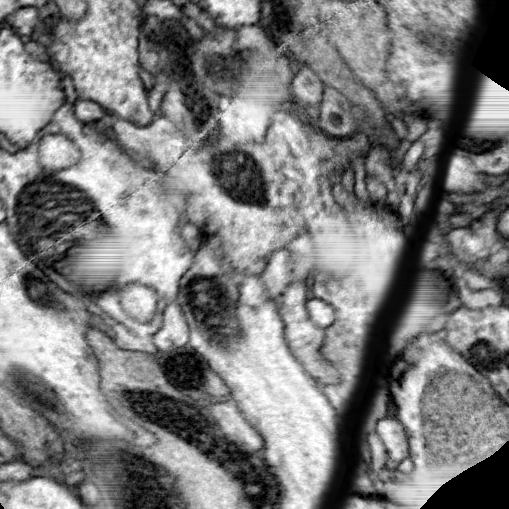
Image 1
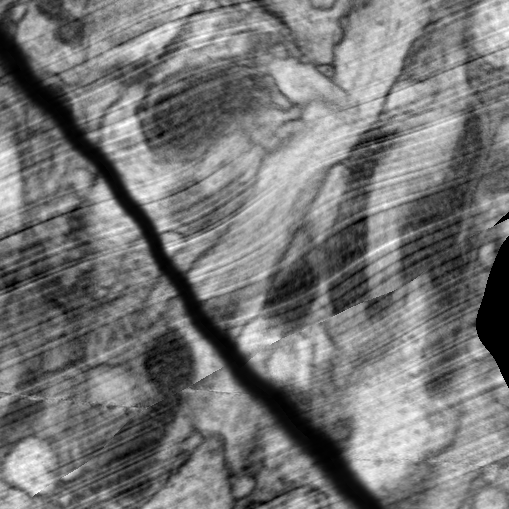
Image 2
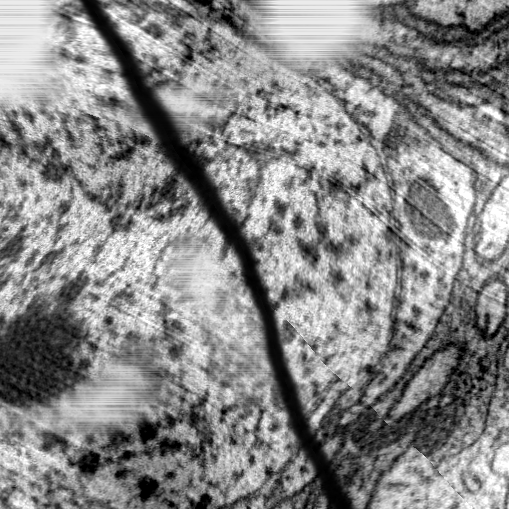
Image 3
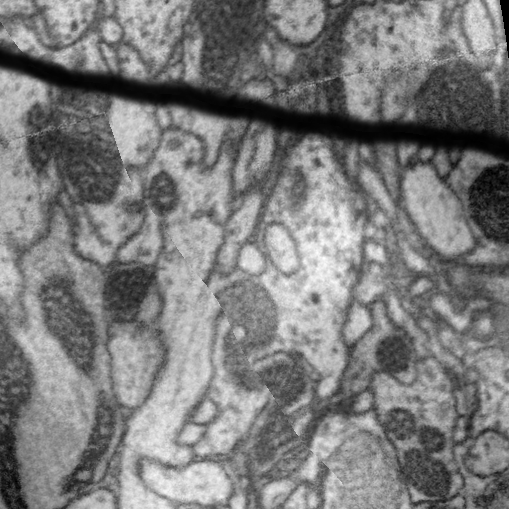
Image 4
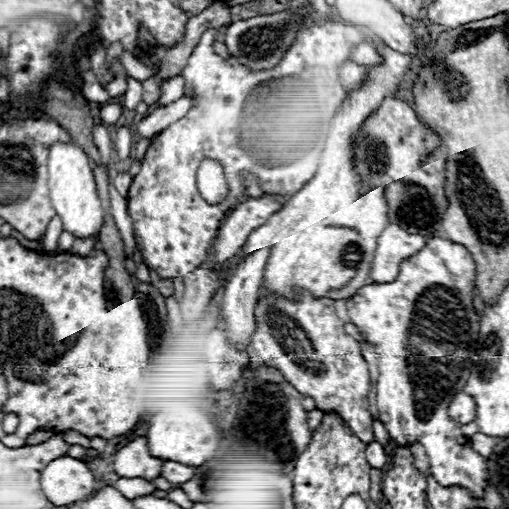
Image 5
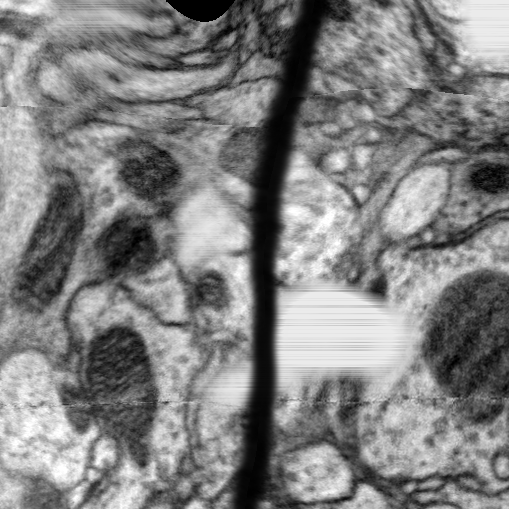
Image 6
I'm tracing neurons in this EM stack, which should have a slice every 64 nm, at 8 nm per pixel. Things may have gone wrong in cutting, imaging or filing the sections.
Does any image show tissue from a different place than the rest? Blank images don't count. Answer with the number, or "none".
3

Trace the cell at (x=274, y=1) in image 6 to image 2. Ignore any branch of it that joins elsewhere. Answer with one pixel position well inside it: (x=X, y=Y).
(x=200, y=34)

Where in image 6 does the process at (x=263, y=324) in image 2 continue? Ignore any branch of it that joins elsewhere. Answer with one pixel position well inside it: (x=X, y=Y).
(x=160, y=290)

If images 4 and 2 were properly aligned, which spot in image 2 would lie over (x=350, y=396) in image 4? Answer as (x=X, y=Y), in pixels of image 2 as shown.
(x=113, y=78)

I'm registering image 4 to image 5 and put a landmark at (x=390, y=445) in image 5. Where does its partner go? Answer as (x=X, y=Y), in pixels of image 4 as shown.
(x=89, y=37)

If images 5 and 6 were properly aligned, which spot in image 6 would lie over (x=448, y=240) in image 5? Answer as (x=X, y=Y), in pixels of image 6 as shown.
(x=94, y=282)

